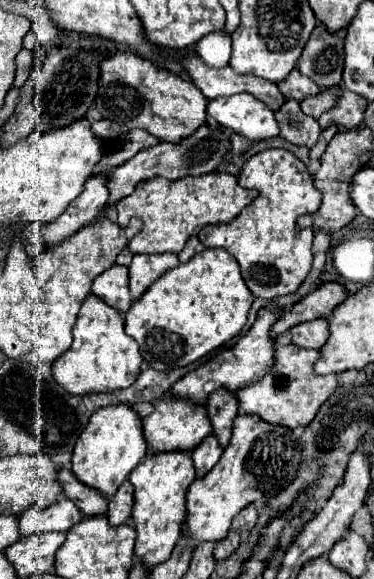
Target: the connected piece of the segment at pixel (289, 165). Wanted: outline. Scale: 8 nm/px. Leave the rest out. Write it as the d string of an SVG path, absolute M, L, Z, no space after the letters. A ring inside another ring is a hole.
M270 148L270 150L258 152L256 156L252 156L242 166L238 180L240 180L240 186L254 188L260 192L260 196L254 202L250 202L234 220L220 224L220 226L202 228L198 238L208 248L226 248L238 260L242 278L256 298L274 300L276 296L292 294L298 290L298 286L304 282L304 278L308 276L308 272L312 268L312 238L314 238L314 230L312 228L298 228L296 220L300 214L316 212L316 208L320 208L322 194L318 192L318 188L314 188L314 182L312 182L314 178L306 170L306 164L284 148Z

